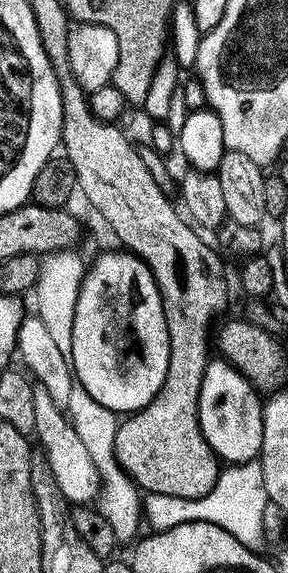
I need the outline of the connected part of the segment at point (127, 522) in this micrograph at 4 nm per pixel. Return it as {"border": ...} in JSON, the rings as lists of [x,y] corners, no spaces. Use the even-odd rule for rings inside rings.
{"border":[[[76,382],[73,386],[71,404],[68,409],[71,423],[75,426],[78,436],[86,445],[94,464],[100,474],[102,491],[100,495],[100,511],[122,546],[131,545],[140,535],[140,526],[144,524],[144,506],[142,493],[136,484],[125,474],[120,463],[117,462],[116,442],[117,430],[120,422],[115,413],[112,413],[100,403],[95,402],[85,388]],[[141,499],[141,500],[140,500]],[[102,504],[102,505],[101,505]],[[140,532],[140,533],[139,533]]]}

